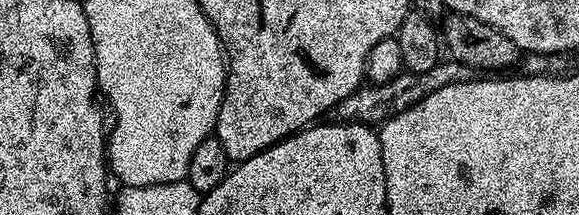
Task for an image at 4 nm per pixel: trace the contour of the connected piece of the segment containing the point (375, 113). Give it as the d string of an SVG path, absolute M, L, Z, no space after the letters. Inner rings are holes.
M449 57L444 61L439 61L431 69L427 69L427 73L402 70L401 74L386 83L370 82L368 85L362 85L355 93L343 97L343 101L339 101L333 107L331 115L339 123L380 125L385 120L411 109L411 105L431 97L435 89L447 89L447 85L470 83L473 79L478 78L478 75L479 72L471 65L463 65L458 59Z

